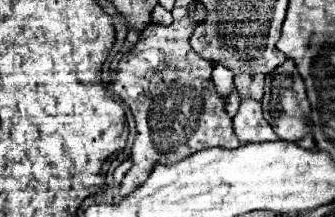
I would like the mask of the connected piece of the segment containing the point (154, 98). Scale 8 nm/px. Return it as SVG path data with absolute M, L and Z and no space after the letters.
M189 17L173 21L169 27L147 25L135 49L127 53L119 61L117 71L111 73L107 87L129 105L137 123L131 149L133 167L121 181L121 197L127 197L127 193L143 185L159 163L173 165L201 149L239 147L239 139L225 111L225 97L215 93L211 79L213 65L199 57L189 45L189 33L193 33L193 29L195 23Z

